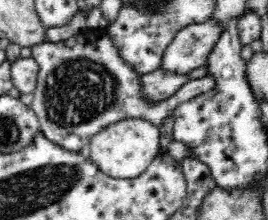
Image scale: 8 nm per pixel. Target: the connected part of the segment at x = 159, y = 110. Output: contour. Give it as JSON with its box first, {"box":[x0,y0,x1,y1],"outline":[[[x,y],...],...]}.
{"box":[30,28,216,152],"outline":[[[86,28],[59,42],[45,41],[31,47],[38,65],[37,82],[30,104],[40,122],[40,131],[55,144],[71,152],[86,152],[89,140],[101,128],[130,118],[148,120],[158,127],[185,101],[213,90],[216,78],[210,74],[187,81],[167,100],[145,101],[139,91],[139,73],[133,71],[113,47],[105,31]]]}

